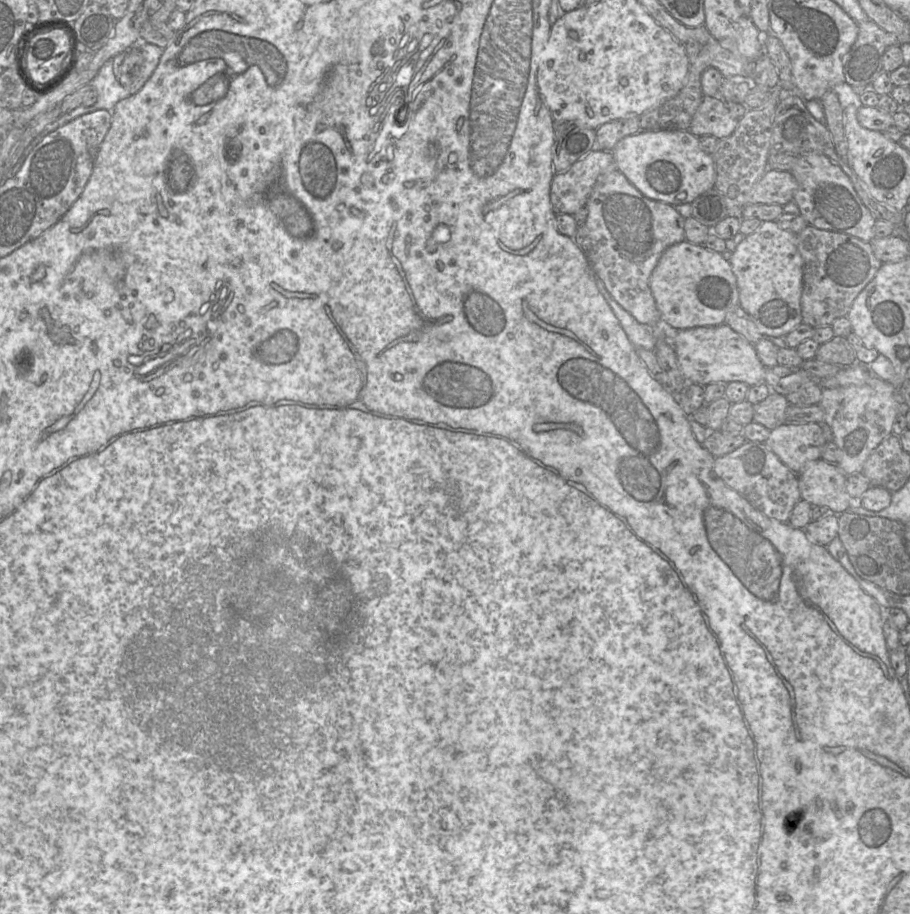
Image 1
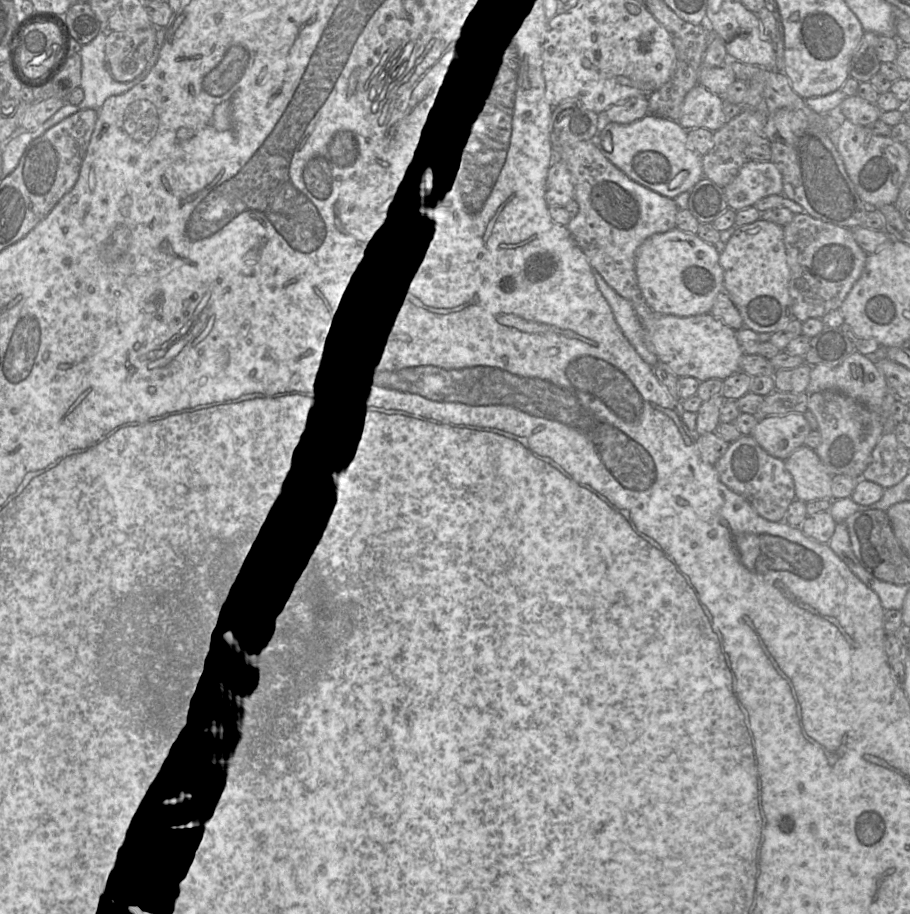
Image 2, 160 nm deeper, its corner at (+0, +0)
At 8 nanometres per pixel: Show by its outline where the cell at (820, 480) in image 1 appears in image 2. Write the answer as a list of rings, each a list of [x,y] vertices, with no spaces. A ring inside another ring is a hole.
[[[806,445],[797,448],[785,461],[791,473],[795,496],[807,503],[832,498],[832,477],[814,449]]]

